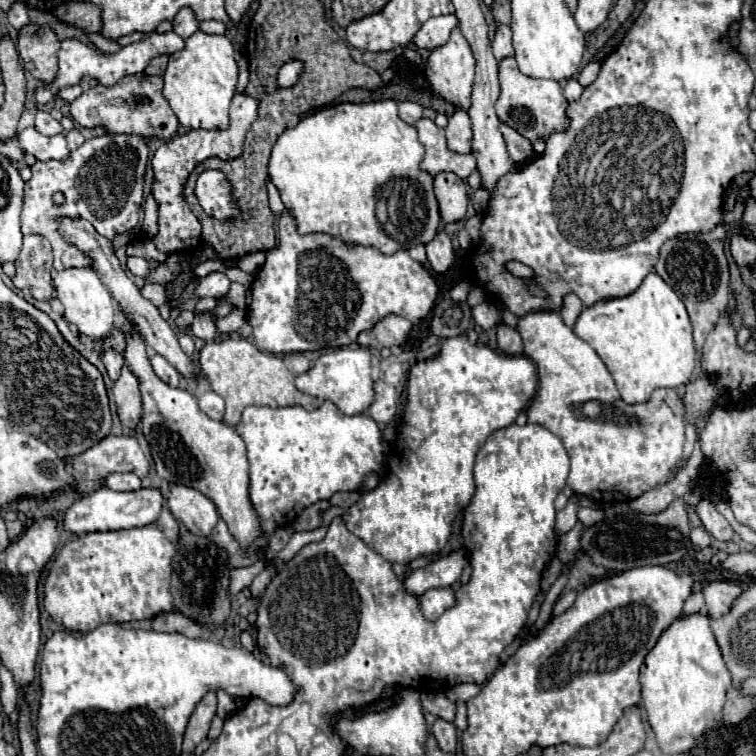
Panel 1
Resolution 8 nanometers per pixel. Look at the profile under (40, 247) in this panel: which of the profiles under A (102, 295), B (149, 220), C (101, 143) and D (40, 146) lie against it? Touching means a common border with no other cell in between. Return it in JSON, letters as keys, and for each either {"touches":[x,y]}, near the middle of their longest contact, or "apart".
{"A":{"touches":[53,285]},"B":"apart","C":{"touches":[49,243]},"D":"apart"}

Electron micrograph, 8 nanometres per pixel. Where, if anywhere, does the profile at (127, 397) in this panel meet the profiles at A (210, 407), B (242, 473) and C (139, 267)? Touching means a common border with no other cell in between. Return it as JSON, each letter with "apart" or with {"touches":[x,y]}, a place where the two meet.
{"A":"apart","B":{"touches":[139,389]},"C":"apart"}

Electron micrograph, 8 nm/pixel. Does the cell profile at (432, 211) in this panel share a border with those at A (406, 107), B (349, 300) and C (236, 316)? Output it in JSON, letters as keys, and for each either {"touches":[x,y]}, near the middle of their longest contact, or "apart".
{"A":{"touches":[400,116]},"B":{"touches":[340,238]},"C":"apart"}

